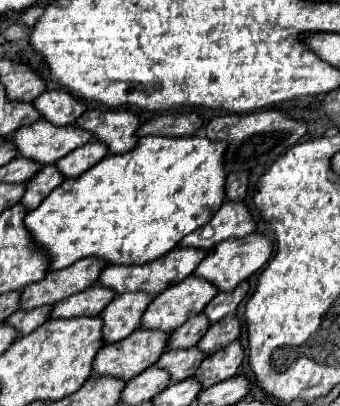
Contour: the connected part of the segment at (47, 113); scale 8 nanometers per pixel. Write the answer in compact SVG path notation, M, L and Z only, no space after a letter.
M63 90L43 92L33 102L33 106L41 114L41 118L55 126L69 126L85 112L85 104L81 104L75 96L69 96L69 92Z

